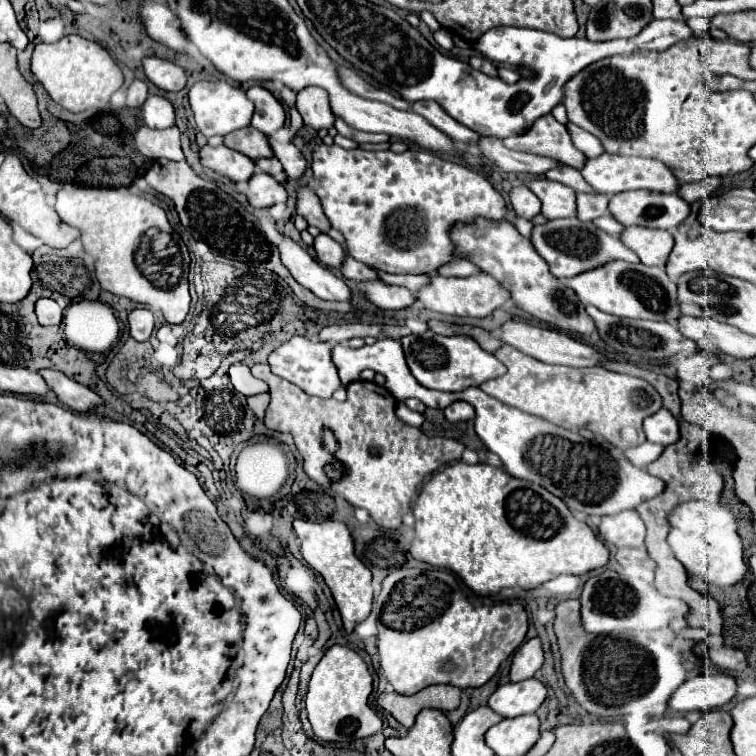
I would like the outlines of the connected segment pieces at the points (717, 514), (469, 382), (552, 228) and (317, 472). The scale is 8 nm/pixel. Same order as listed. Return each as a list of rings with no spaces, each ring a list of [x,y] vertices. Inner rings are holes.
[[[697,499],[685,501],[671,511],[669,525],[669,545],[687,571],[719,587],[731,587],[743,579],[747,565],[743,561],[743,547],[737,535],[737,519],[729,505],[711,505]]]
[[[427,329],[423,335],[403,337],[401,345],[411,375],[427,389],[449,391],[449,393],[465,391],[469,387],[479,387],[489,379],[497,379],[505,373],[505,365],[501,365],[491,353],[483,351],[471,337],[465,335],[443,337]],[[405,339],[407,339],[407,349],[405,349]]]
[[[577,217],[555,219],[555,221],[547,221],[545,225],[535,225],[531,243],[533,243],[535,251],[547,261],[551,275],[557,279],[569,279],[569,277],[575,277],[577,273],[597,269],[611,261],[639,263],[637,253],[633,253],[629,247],[625,247],[619,237],[613,237],[613,235],[601,231],[593,223],[583,223]]]
[[[253,365],[251,373],[269,385],[271,403],[265,427],[289,431],[305,461],[305,473],[323,489],[335,489],[353,507],[365,509],[383,529],[399,529],[401,517],[417,495],[417,485],[441,465],[461,459],[463,445],[455,439],[427,437],[395,415],[395,397],[373,381],[355,381],[343,403],[317,399],[277,377],[267,365]]]

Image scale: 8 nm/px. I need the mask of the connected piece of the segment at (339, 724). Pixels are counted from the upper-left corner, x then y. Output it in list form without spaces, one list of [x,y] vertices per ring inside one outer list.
[[[333,645],[315,667],[309,681],[309,691],[305,695],[307,715],[315,737],[327,743],[343,743],[375,735],[381,729],[383,721],[369,707],[371,691],[373,677],[363,657],[349,647]]]

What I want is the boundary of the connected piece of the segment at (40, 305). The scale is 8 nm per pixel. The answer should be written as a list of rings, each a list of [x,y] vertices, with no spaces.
[[[39,299],[35,303],[35,315],[41,325],[59,325],[63,321],[63,309],[53,299]]]

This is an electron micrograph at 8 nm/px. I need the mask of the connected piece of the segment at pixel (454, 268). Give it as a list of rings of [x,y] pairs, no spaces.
[[[459,259],[452,261],[449,265],[444,265],[439,269],[438,274],[445,277],[468,277],[472,272],[480,272],[481,270],[473,263]]]

